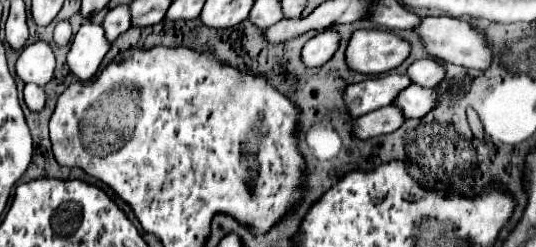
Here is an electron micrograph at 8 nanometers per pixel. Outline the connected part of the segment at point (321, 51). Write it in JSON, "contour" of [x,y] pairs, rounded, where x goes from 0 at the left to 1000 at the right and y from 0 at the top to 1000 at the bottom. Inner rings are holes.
{"contour":[[[621,109],[599,126],[580,166],[573,166],[573,182],[565,190],[565,215],[562,215],[565,255],[573,271],[595,271],[610,255],[625,223],[632,174],[636,174],[636,142]]]}

